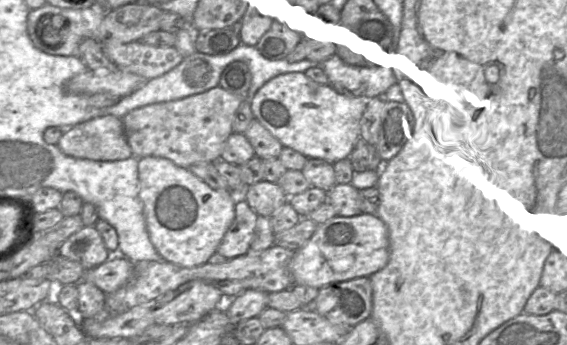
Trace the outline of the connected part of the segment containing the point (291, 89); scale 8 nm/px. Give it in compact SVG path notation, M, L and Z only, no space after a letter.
M302 71L287 72L273 77L251 99L251 109L255 119L267 128L283 146L291 147L308 158L320 158L330 163L350 158L357 140L361 137L361 120L366 105L366 96L354 95L346 89L338 91L331 83L317 83Z

